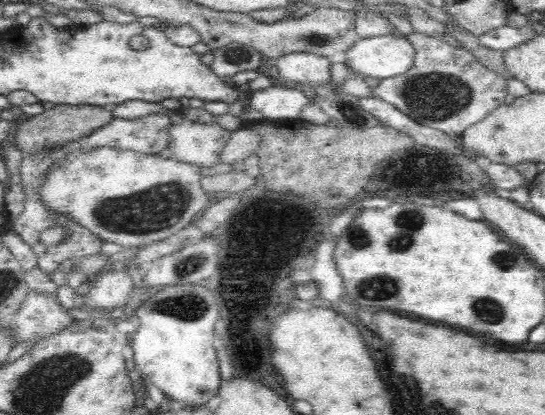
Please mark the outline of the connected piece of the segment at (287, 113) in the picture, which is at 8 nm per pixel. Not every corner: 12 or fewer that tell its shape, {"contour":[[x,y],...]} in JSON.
{"contour":[[282,86],[252,92],[253,116],[299,120],[309,103],[302,90]]}

